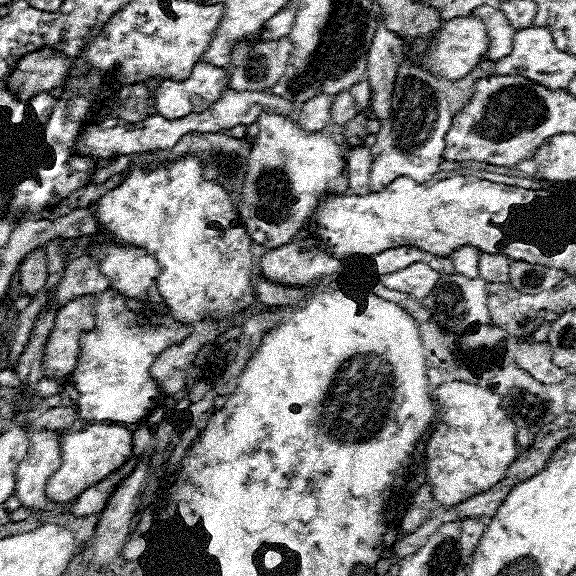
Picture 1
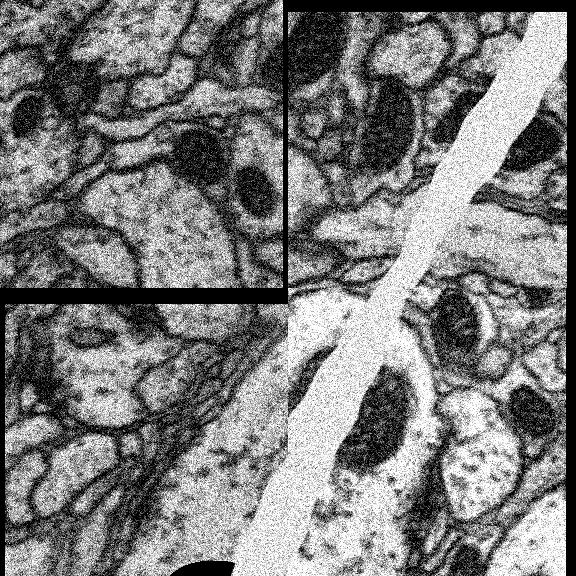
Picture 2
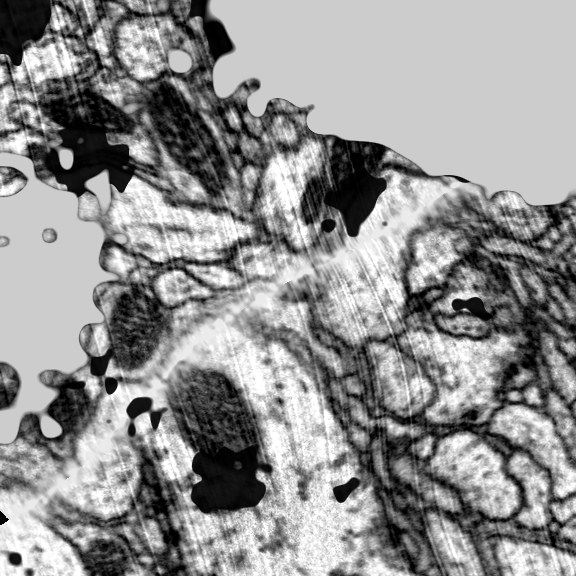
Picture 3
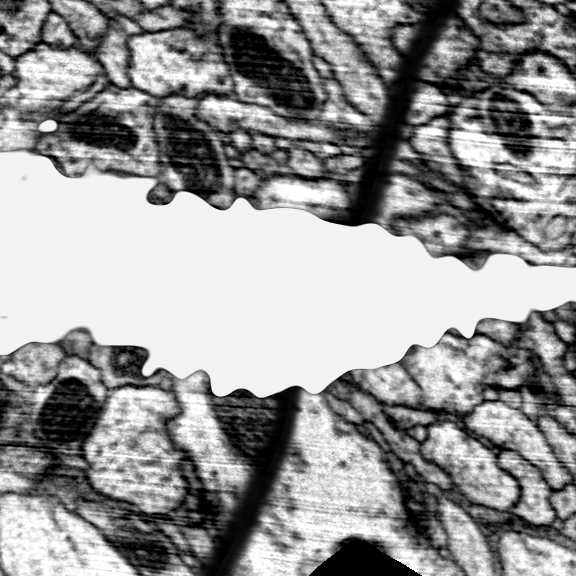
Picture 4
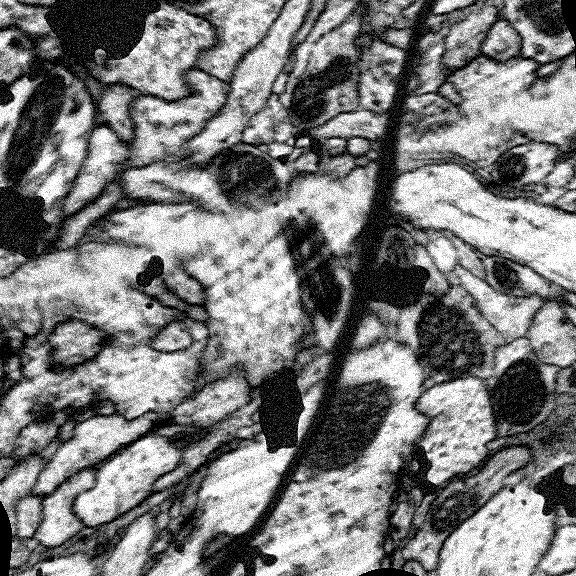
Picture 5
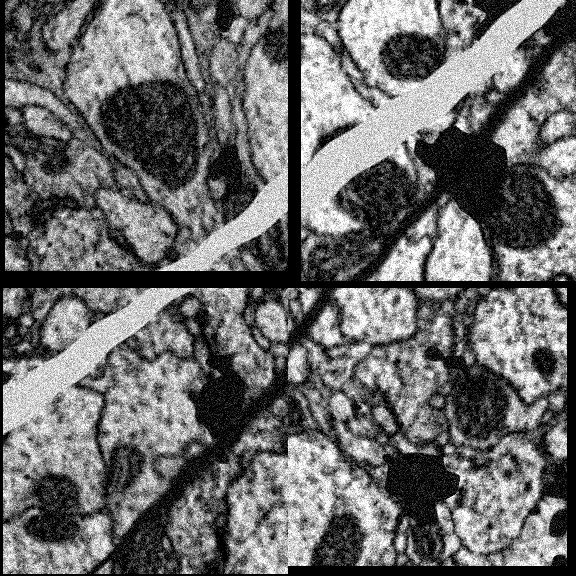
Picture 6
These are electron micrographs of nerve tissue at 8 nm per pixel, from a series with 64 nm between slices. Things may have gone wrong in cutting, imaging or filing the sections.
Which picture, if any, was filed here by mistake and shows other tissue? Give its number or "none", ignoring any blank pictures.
6

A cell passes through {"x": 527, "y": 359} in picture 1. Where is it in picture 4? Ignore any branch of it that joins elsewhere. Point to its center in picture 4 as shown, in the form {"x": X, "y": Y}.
{"x": 35, "y": 357}

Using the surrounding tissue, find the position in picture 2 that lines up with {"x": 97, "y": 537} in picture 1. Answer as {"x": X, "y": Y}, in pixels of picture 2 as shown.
{"x": 82, "y": 542}

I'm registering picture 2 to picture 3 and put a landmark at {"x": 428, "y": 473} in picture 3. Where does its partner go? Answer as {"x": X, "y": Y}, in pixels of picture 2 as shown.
{"x": 117, "y": 467}

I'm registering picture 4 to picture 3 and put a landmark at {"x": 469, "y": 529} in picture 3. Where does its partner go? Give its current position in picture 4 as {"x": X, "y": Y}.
{"x": 472, "y": 514}

